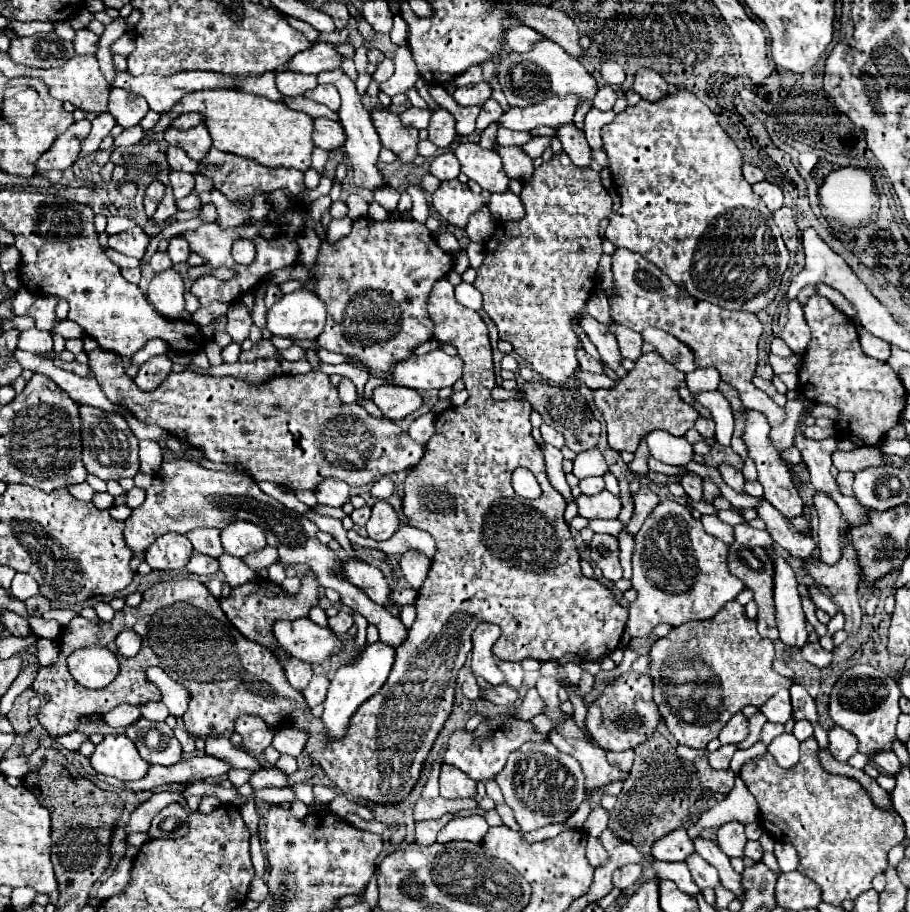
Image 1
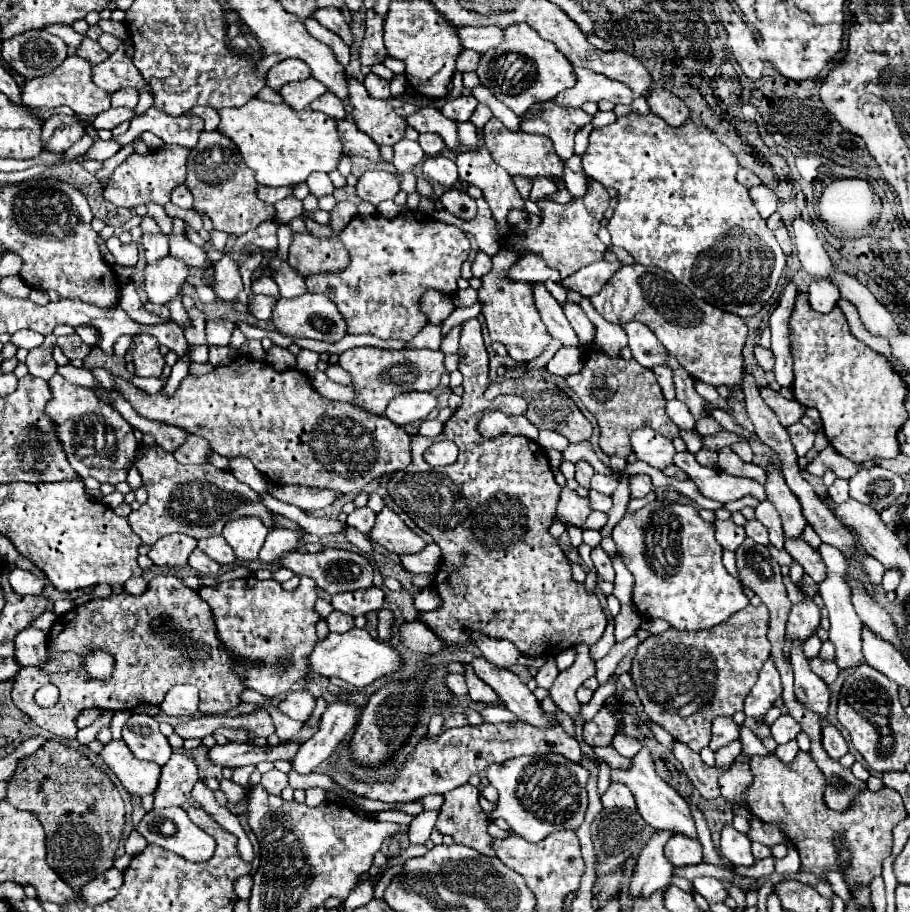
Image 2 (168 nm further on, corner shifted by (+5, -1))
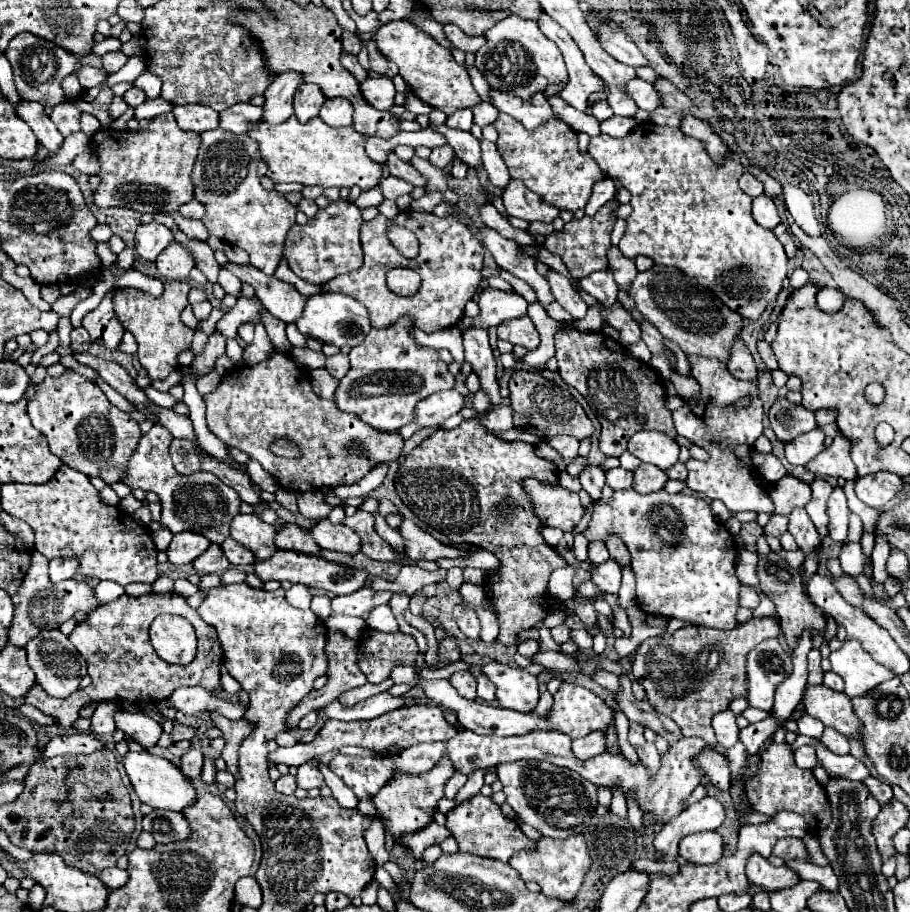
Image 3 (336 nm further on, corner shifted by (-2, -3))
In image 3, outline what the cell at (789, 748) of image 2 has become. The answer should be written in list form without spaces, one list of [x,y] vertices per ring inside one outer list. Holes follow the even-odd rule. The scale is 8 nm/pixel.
[[[799,746],[795,750],[795,764],[803,770],[813,770],[817,766],[817,756],[813,746]]]

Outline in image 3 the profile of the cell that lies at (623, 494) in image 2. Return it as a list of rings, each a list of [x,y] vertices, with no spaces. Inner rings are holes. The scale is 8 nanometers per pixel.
[[[609,538],[609,542],[605,542],[607,548],[609,548],[609,554],[611,558],[621,566],[621,568],[627,568],[631,564],[631,558],[629,558],[629,552],[625,550],[625,544],[621,542],[621,538]]]

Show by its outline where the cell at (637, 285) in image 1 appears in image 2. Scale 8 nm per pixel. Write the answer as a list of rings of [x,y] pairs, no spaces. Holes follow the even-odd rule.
[[[642,264],[620,266],[590,300],[598,314],[612,324],[624,326],[634,320],[646,324],[692,378],[712,386],[730,386],[730,398],[744,402],[742,348],[748,336],[748,326],[742,318],[698,300],[686,286],[678,284],[670,272]]]

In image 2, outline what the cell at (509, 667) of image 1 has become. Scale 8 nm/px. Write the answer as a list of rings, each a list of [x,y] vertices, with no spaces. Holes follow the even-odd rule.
[[[474,636],[474,642],[480,648],[482,656],[494,666],[498,666],[498,668],[512,668],[514,664],[518,664],[520,652],[518,652],[518,648],[512,642],[484,638],[484,636]]]

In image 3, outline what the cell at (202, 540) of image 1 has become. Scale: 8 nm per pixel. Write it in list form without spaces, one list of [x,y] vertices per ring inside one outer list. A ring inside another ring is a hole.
[[[227,538],[223,544],[221,544],[227,560],[233,564],[233,566],[247,566],[247,564],[253,564],[255,562],[255,556],[249,548],[245,548],[243,544],[239,544],[237,540],[233,538]]]

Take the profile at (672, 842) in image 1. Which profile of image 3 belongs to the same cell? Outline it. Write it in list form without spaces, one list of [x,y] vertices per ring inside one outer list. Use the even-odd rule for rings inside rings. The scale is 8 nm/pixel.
[[[717,832],[689,834],[679,842],[679,856],[693,864],[713,864],[723,856],[723,840]]]

